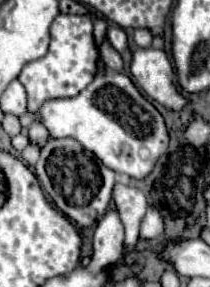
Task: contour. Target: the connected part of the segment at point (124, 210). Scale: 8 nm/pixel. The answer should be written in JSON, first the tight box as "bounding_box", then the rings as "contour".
{"bounding_box":[113,183,147,255],"contour":[[[117,183],[113,189],[113,199],[117,205],[117,211],[121,215],[121,221],[125,225],[125,243],[123,243],[123,255],[129,255],[135,251],[137,245],[137,235],[139,235],[139,223],[145,215],[147,209],[147,197],[143,191],[135,187],[127,187]]]}

